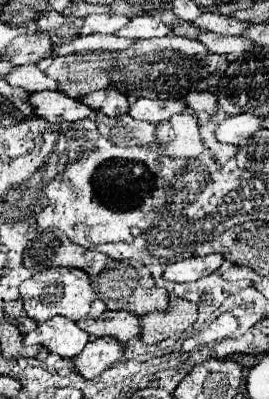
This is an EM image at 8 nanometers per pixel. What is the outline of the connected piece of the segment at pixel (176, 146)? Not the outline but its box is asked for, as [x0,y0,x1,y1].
[159,114,203,158]

